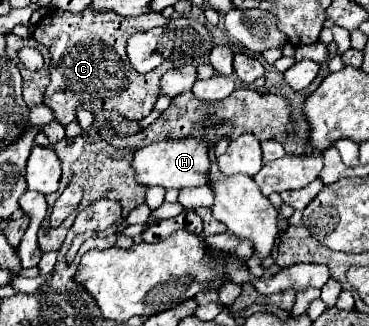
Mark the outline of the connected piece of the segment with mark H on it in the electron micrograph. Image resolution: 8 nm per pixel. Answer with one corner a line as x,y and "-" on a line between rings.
197,138
185,140
163,140
151,146
145,146
135,152
131,160
133,176
143,186
163,186
163,188
195,188
207,184
209,156
207,144

